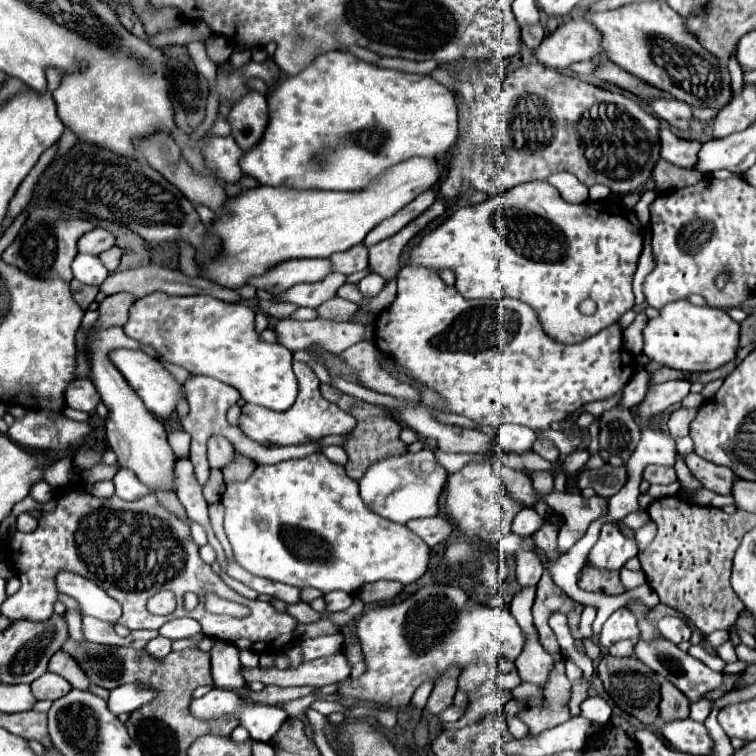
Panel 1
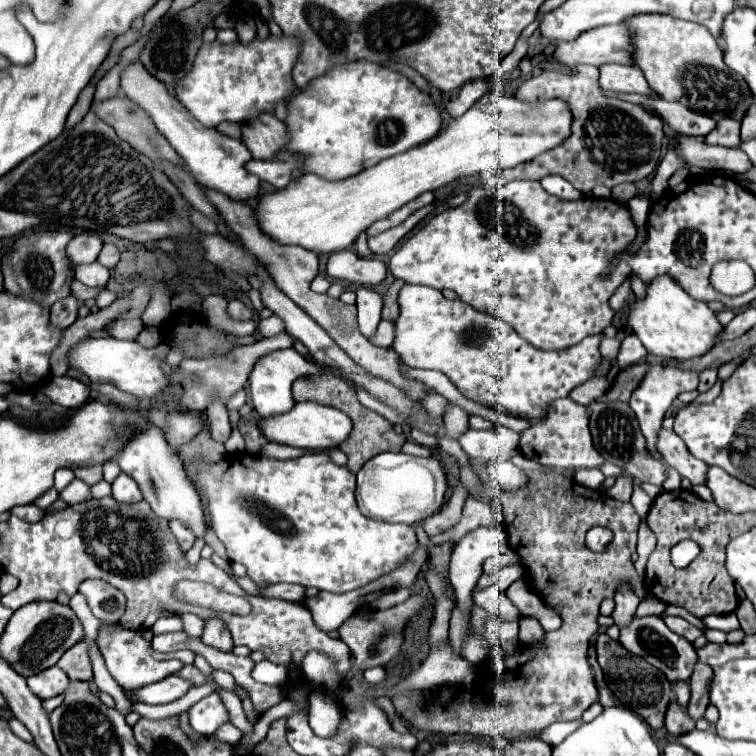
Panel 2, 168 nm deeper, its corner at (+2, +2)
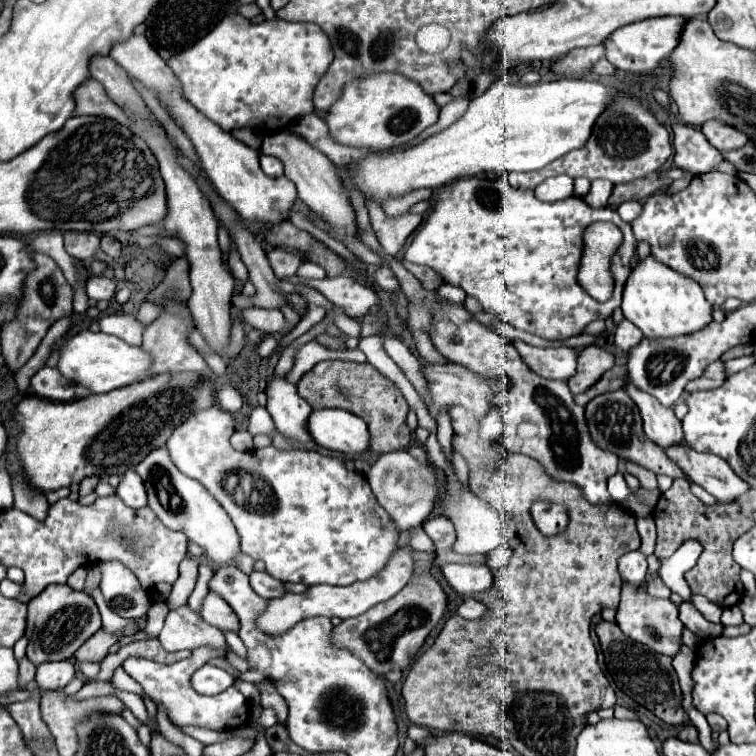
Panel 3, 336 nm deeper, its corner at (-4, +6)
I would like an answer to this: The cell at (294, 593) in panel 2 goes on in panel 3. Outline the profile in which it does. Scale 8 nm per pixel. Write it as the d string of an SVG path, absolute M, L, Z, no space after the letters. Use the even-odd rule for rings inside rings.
M252 572L250 586L262 598L276 598L276 596L282 596L286 592L284 584L276 578L272 578L268 572Z

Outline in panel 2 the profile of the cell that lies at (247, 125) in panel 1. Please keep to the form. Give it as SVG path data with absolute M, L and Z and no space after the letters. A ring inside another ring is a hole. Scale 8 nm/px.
M270 112L242 122L240 130L242 130L242 142L252 152L252 158L258 160L274 158L276 152L288 142L284 122L280 122Z

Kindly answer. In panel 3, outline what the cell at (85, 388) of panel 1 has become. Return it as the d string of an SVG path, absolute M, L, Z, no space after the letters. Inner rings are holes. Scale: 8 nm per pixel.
M40 368L34 376L32 376L32 390L34 394L42 396L42 398L50 398L50 400L74 400L74 386L56 370L56 368Z

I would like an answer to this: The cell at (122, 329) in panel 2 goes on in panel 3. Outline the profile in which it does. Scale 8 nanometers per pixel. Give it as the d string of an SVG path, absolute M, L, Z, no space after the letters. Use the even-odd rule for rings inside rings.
M110 314L110 316L102 316L98 320L98 326L100 326L102 332L114 334L114 336L122 338L124 342L132 344L132 346L140 346L142 344L142 332L146 328L132 314Z

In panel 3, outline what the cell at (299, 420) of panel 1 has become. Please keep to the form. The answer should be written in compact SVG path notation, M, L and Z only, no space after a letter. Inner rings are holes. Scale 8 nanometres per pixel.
M336 408L314 410L308 420L308 430L322 448L344 454L358 454L368 450L368 426L352 412Z

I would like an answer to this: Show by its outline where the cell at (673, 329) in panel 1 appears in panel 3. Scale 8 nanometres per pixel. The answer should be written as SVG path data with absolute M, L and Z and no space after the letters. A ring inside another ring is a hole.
M646 256L632 268L624 286L622 312L624 318L636 324L648 338L672 338L692 334L712 322L712 306L704 298L698 282L674 272L652 256Z

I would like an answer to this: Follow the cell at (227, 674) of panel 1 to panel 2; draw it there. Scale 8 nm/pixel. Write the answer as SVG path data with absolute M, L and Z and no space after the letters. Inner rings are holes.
M212 618L212 620L206 622L202 640L204 640L204 644L208 644L208 646L212 646L216 650L222 650L222 652L232 652L232 648L234 648L228 628L218 618Z

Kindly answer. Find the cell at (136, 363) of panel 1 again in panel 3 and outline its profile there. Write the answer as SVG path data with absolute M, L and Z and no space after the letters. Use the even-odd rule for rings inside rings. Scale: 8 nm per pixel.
M82 330L74 334L70 340L64 342L60 348L58 370L66 376L72 384L88 388L92 394L106 394L110 390L122 388L126 384L134 384L150 376L150 356L140 346L130 346L124 340L104 334L104 332L90 332Z

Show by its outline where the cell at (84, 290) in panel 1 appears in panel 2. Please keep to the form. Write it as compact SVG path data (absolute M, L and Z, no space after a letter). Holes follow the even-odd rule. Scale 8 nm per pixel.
M72 294L68 298L56 302L52 306L52 324L62 330L68 328L78 318L78 306L80 306L80 302Z

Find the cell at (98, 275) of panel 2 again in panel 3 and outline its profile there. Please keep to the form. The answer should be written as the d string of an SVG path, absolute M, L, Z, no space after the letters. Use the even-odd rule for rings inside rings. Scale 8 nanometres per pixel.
M90 276L88 284L86 284L86 290L88 290L90 300L94 300L94 302L100 302L100 300L110 302L114 298L114 294L116 294L116 284L108 276Z

